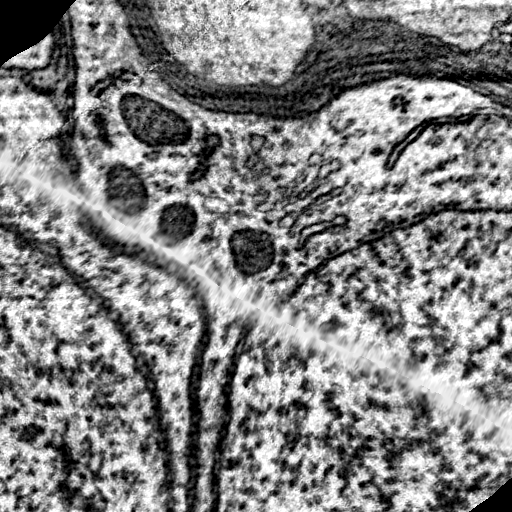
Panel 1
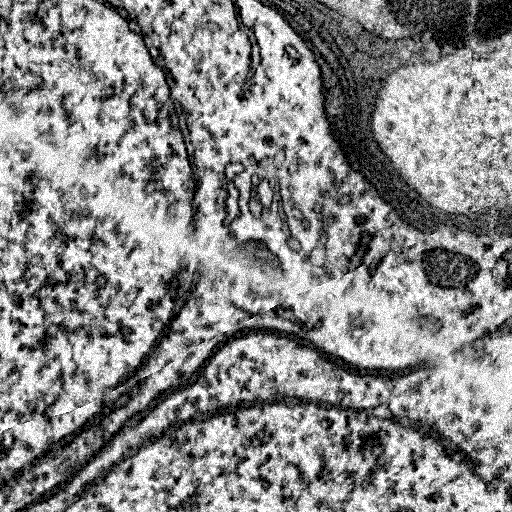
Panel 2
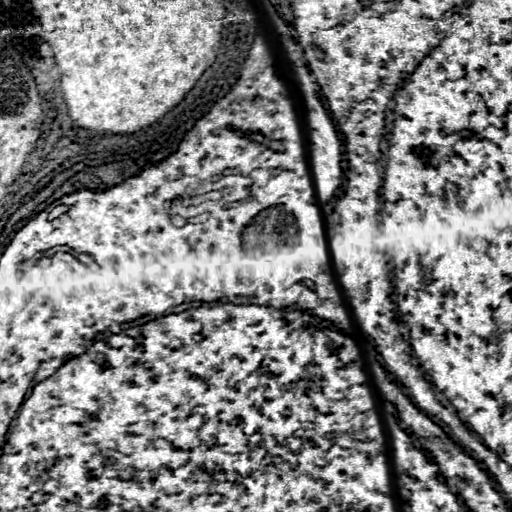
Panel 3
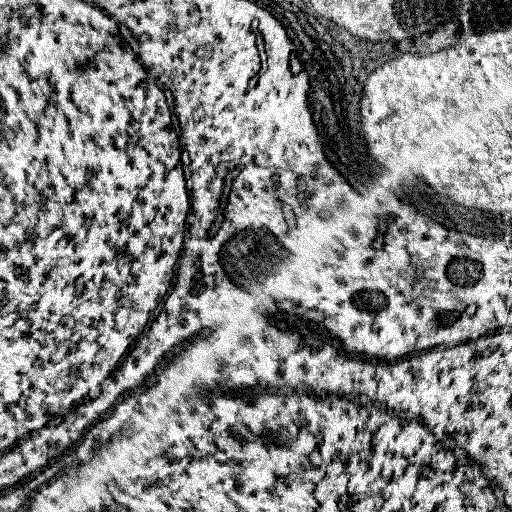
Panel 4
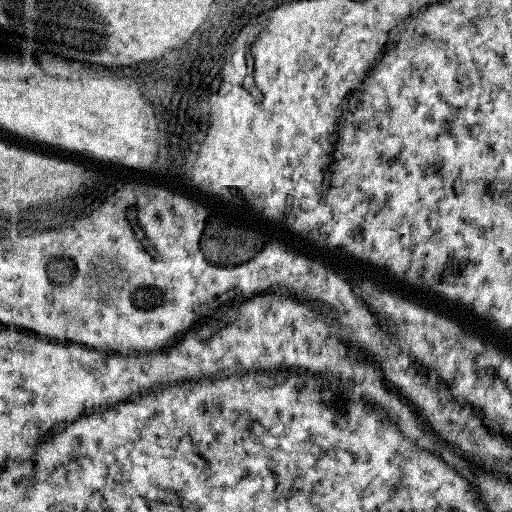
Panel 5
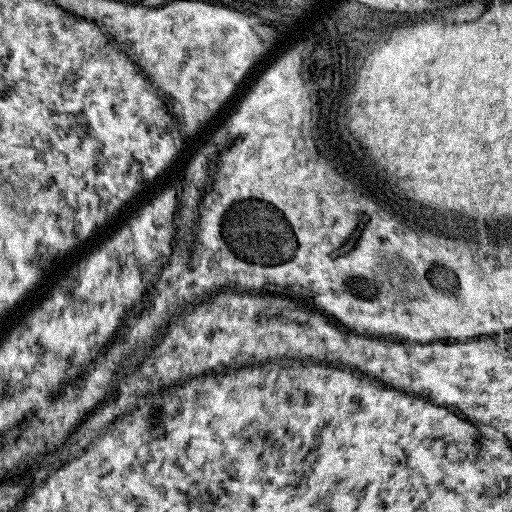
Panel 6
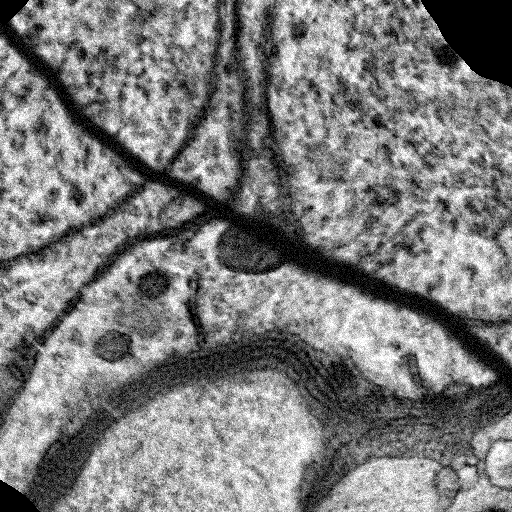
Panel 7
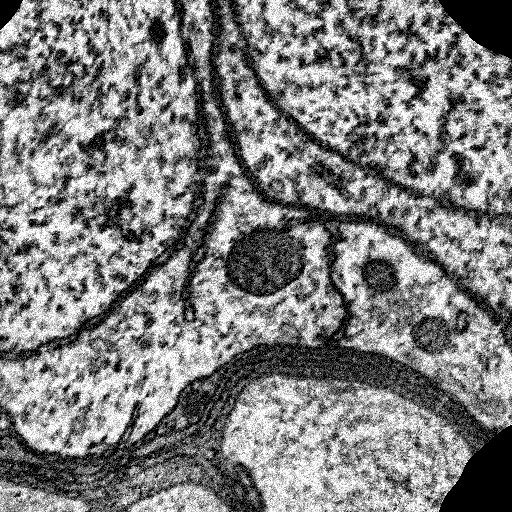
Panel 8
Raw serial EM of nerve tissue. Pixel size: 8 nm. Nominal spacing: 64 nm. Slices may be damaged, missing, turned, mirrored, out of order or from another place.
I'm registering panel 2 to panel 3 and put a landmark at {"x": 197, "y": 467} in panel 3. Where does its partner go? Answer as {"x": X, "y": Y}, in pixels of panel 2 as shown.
{"x": 40, "y": 172}

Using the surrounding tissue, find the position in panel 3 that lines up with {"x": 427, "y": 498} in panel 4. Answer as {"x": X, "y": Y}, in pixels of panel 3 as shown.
{"x": 473, "y": 75}

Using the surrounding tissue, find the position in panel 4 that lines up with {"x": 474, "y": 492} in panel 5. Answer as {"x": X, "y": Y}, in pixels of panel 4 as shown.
{"x": 24, "y": 505}

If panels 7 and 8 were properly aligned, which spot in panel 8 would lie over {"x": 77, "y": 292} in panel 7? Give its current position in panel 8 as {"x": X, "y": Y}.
{"x": 451, "y": 269}

